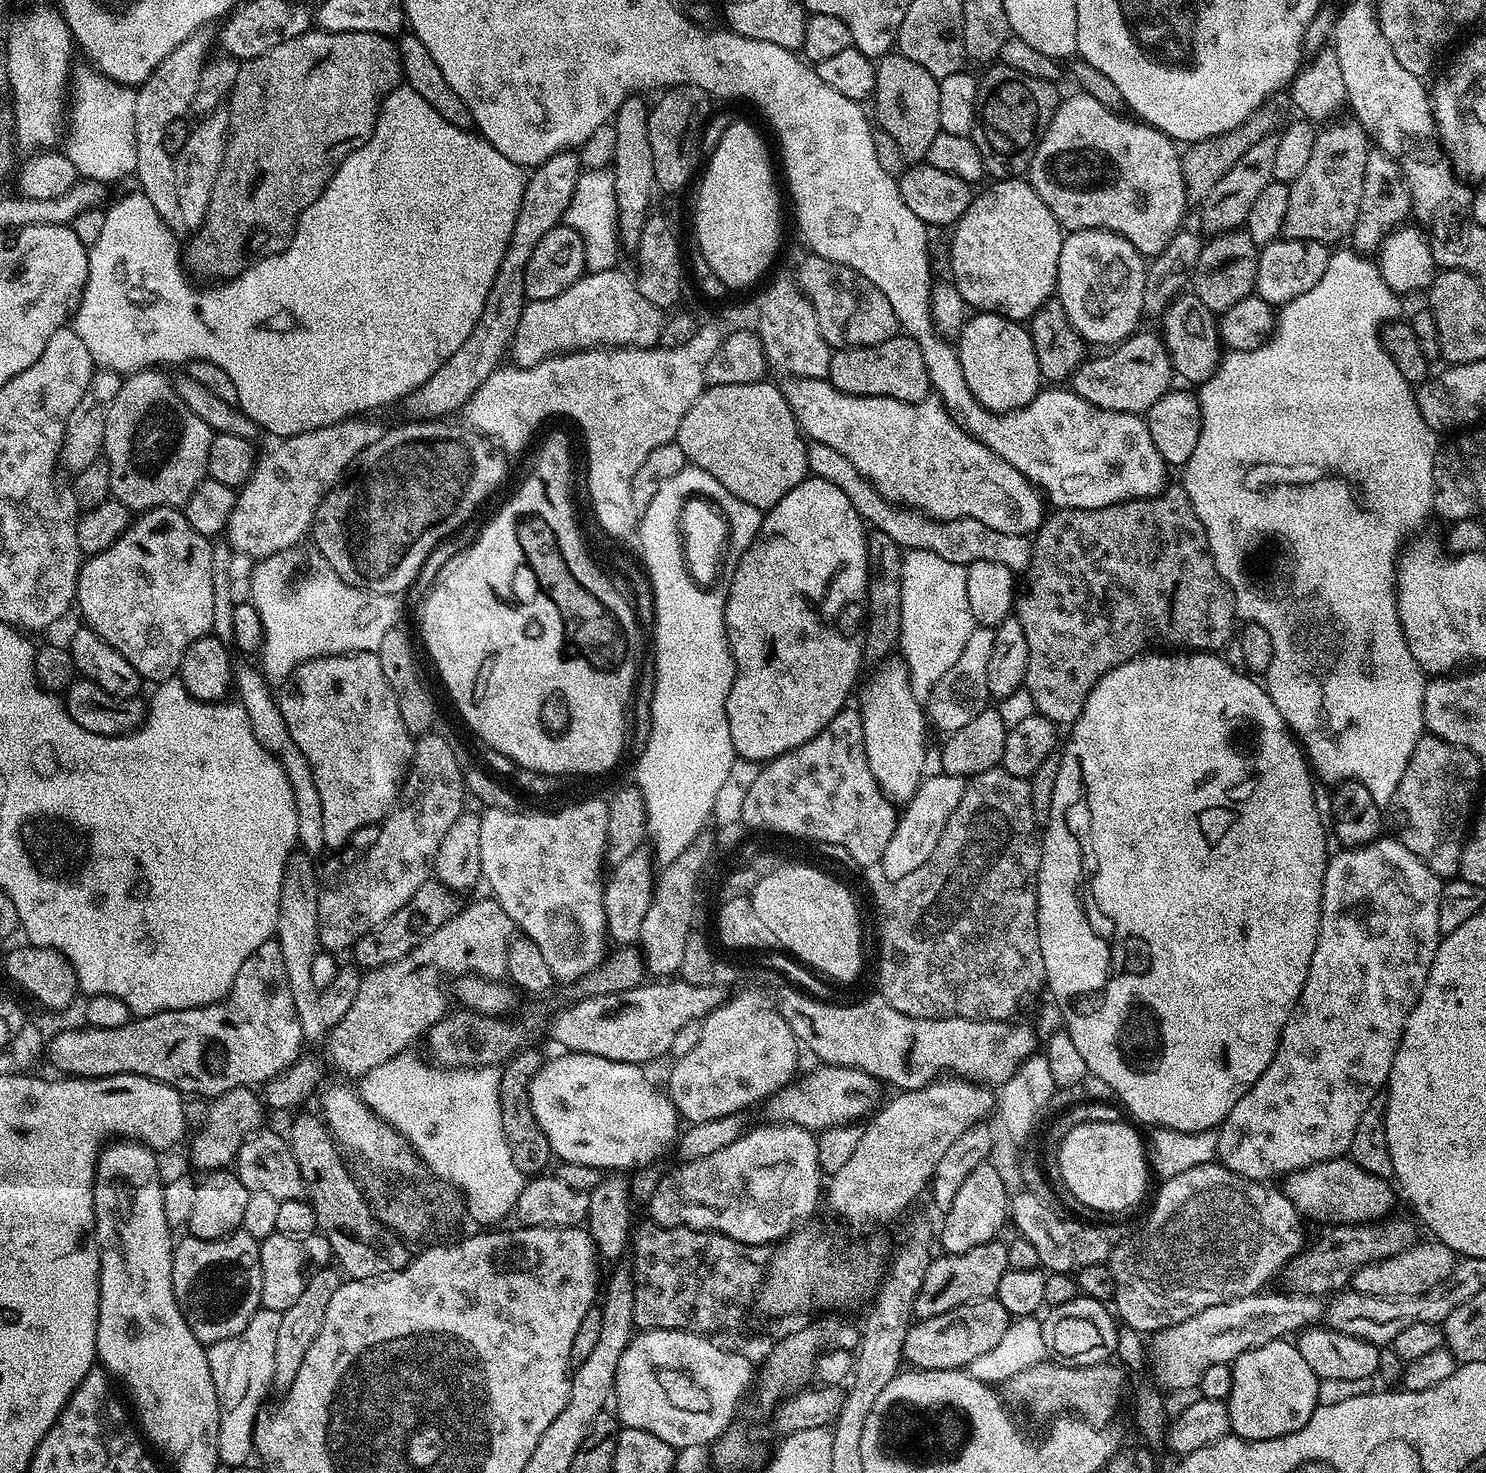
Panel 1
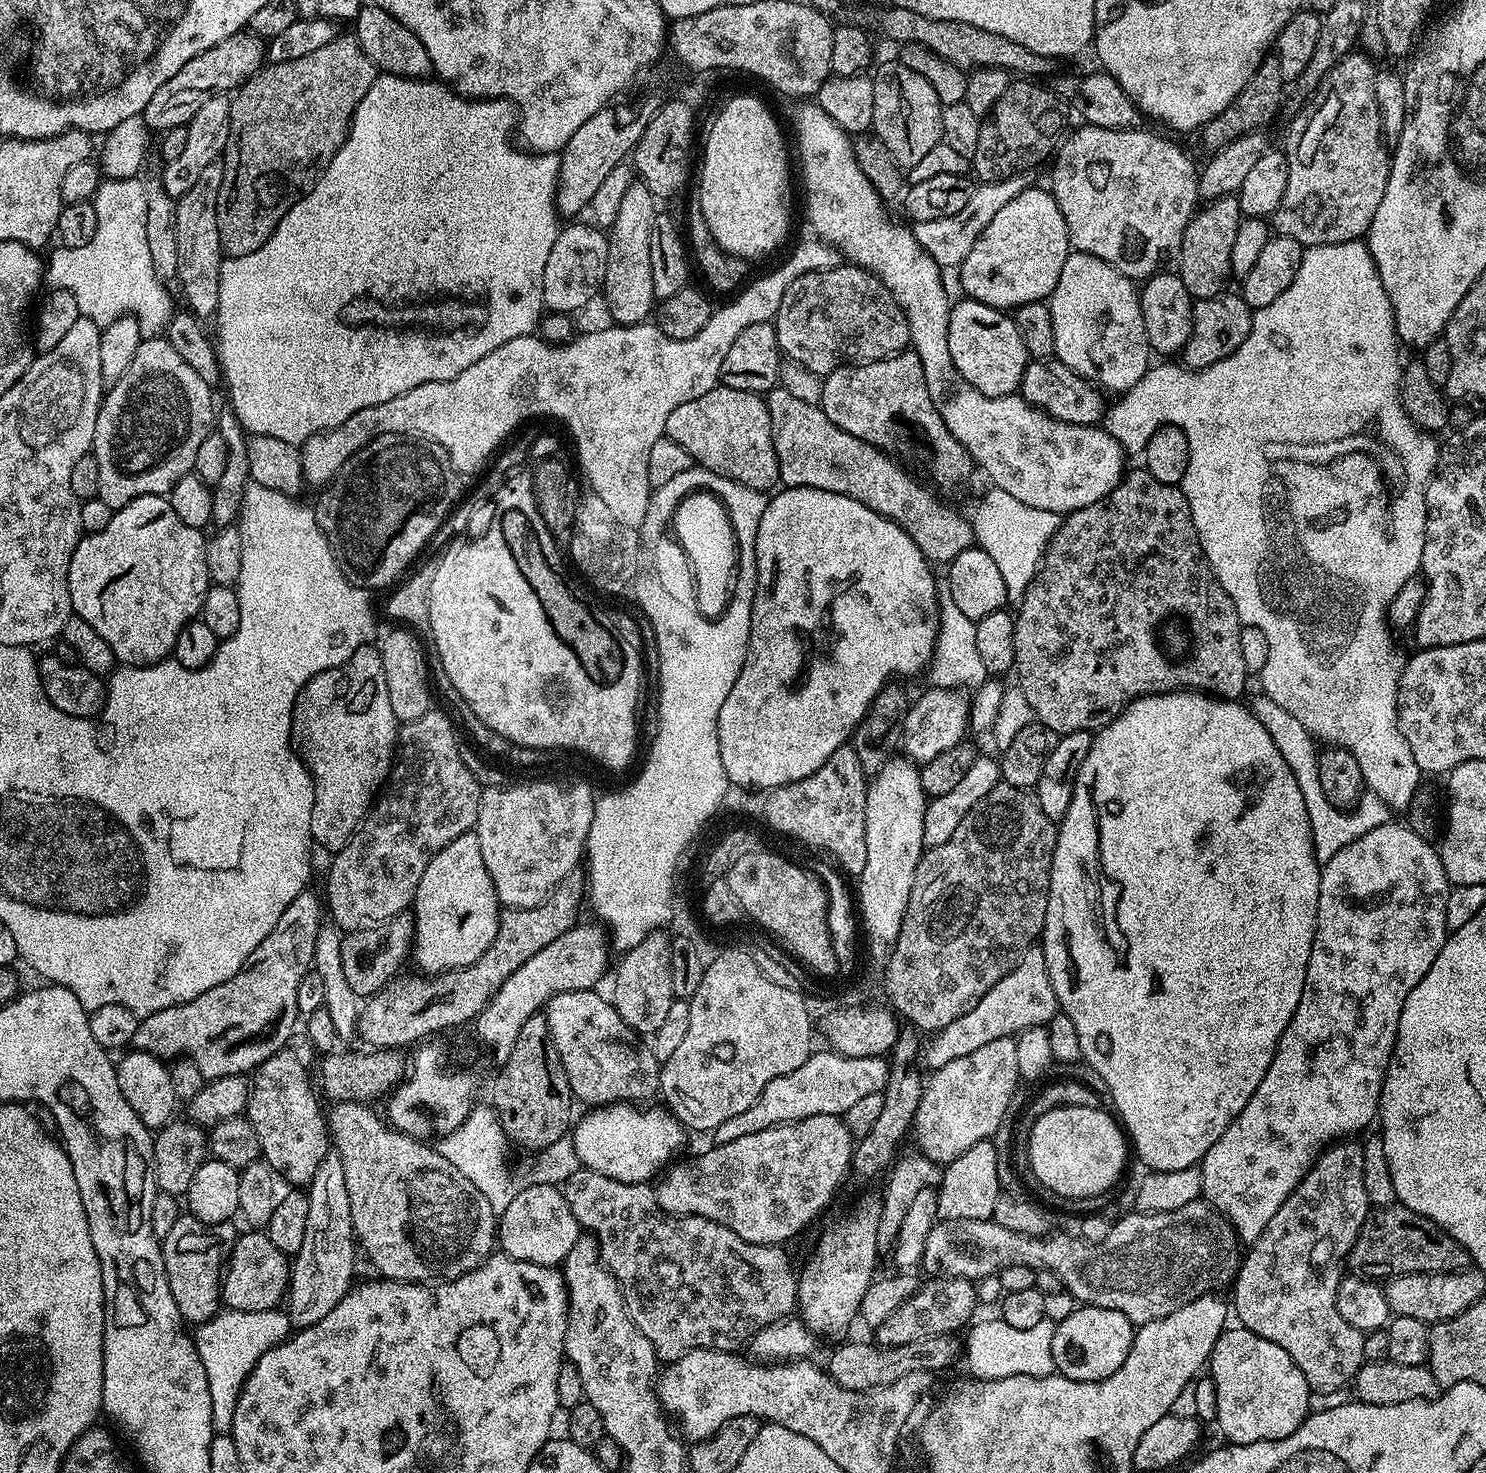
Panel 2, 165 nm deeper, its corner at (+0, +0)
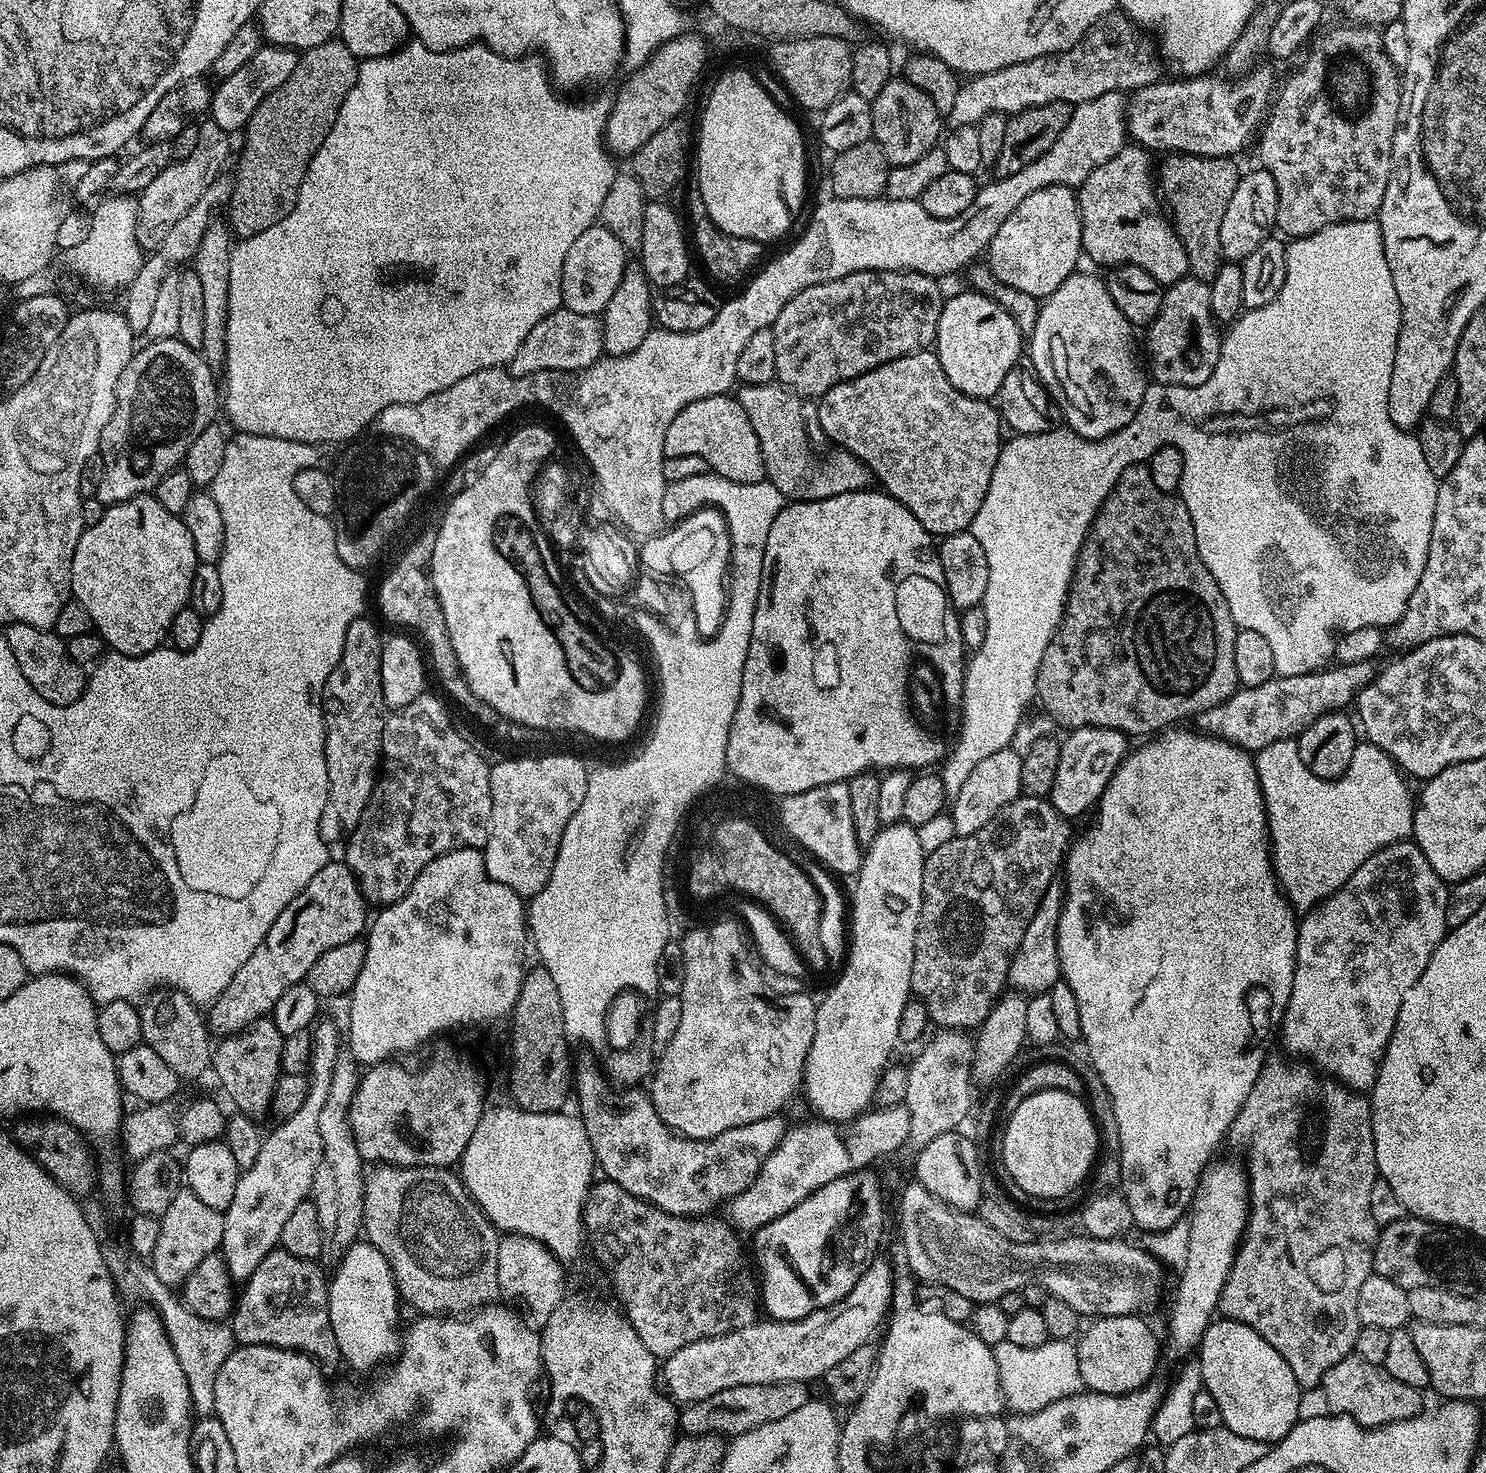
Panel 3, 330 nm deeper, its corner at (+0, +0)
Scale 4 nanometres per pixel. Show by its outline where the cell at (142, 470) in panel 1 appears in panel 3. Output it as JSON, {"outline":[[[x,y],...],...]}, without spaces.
{"outline":[[[179,338],[154,340],[145,345],[141,352],[139,349],[133,355],[126,370],[122,370],[122,378],[118,378],[114,414],[110,422],[106,422],[106,430],[102,430],[99,452],[105,469],[95,496],[106,506],[151,493],[163,476],[183,465],[190,442],[194,442],[194,438],[198,438],[198,434],[217,419],[218,384],[212,381],[214,369],[204,361],[199,351],[186,346]]]}

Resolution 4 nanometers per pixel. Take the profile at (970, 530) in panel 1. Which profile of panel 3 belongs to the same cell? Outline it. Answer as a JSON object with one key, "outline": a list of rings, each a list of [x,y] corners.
{"outline":[[[779,382],[745,384],[739,390],[742,410],[746,410],[746,418],[750,418],[754,434],[758,434],[765,477],[771,484],[778,486],[778,490],[789,501],[834,498],[838,494],[862,492],[869,487],[868,468],[854,454],[843,450],[831,450],[825,456],[812,453],[814,444],[808,440],[806,426],[799,417],[802,400],[796,393],[789,392]]]}

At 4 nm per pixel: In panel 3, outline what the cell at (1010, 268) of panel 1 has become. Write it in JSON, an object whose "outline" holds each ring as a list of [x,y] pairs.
{"outline":[[[1052,185],[1023,199],[1018,208],[1006,218],[1006,222],[998,226],[998,234],[994,234],[986,249],[986,263],[1006,286],[1014,286],[1014,290],[1022,290],[1037,298],[1047,298],[1077,271],[1079,264],[1076,263],[1082,260],[1081,242],[1080,201],[1077,193],[1066,185]]]}

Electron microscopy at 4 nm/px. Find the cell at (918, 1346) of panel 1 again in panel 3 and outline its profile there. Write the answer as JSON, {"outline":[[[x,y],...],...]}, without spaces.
{"outline":[[[754,1383],[749,1386],[736,1386],[719,1391],[706,1400],[687,1405],[679,1413],[679,1427],[685,1435],[702,1436],[713,1433],[721,1436],[733,1436],[746,1433],[751,1429],[775,1419],[786,1418],[804,1406],[812,1398],[809,1383]]]}

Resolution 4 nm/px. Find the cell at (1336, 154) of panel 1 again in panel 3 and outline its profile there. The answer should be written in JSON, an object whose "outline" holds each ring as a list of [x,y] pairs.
{"outline":[[[1344,22],[1341,28],[1332,28],[1329,32],[1321,31],[1319,35],[1311,41],[1310,47],[1307,49],[1308,57],[1300,64],[1300,72],[1292,72],[1288,76],[1288,81],[1284,85],[1279,85],[1278,91],[1274,96],[1274,103],[1271,105],[1270,111],[1267,113],[1266,119],[1263,121],[1262,127],[1258,132],[1258,140],[1260,136],[1260,162],[1259,167],[1269,171],[1273,175],[1275,185],[1278,188],[1278,206],[1275,227],[1284,231],[1283,235],[1288,238],[1298,236],[1309,236],[1318,230],[1322,230],[1331,224],[1340,224],[1344,220],[1371,220],[1377,215],[1382,206],[1382,198],[1386,194],[1386,186],[1390,182],[1390,174],[1392,173],[1392,147],[1394,146],[1394,138],[1396,137],[1396,129],[1402,120],[1402,76],[1395,66],[1390,62],[1390,58],[1386,58],[1386,50],[1382,50],[1382,38],[1379,31],[1375,27],[1365,27],[1351,22]]]}

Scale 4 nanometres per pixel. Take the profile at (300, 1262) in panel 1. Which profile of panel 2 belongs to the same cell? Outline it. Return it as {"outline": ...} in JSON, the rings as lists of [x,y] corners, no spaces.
{"outline":[[[244,1230],[236,1237],[236,1245],[228,1256],[220,1281],[220,1299],[225,1309],[270,1310],[285,1299],[290,1288],[290,1260],[274,1242],[267,1231]]]}

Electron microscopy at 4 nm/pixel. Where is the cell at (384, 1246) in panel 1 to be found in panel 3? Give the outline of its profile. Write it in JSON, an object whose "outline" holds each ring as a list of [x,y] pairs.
{"outline":[[[271,1018],[255,1020],[249,1028],[225,1036],[211,1049],[211,1071],[216,1071],[224,1092],[237,1104],[243,1115],[260,1118],[269,1111],[276,1084],[280,1081],[284,1035]]]}

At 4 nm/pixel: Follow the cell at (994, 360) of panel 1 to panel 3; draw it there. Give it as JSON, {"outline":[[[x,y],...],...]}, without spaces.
{"outline":[[[969,290],[957,296],[949,295],[938,318],[938,330],[934,345],[936,357],[946,370],[946,378],[962,394],[988,400],[999,393],[1006,374],[1022,356],[1022,337],[1014,318],[981,292]]]}

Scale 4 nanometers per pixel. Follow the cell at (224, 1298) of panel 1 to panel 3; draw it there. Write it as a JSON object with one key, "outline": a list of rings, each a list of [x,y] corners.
{"outline":[[[179,1192],[160,1217],[158,1246],[154,1246],[154,1254],[150,1258],[154,1275],[169,1286],[183,1284],[190,1270],[194,1270],[194,1266],[198,1266],[202,1258],[213,1255],[219,1249],[223,1225],[224,1217],[221,1212],[206,1206],[206,1202],[199,1200],[192,1192]]]}

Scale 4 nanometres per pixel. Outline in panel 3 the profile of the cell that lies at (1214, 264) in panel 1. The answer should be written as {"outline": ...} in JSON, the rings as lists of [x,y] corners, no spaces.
{"outline":[[[1168,154],[1158,164],[1158,192],[1170,213],[1170,223],[1176,229],[1178,238],[1186,250],[1188,267],[1191,275],[1199,280],[1212,281],[1218,274],[1222,257],[1219,246],[1222,218],[1225,217],[1226,206],[1233,197],[1234,188],[1242,175],[1242,168],[1231,156],[1186,156],[1183,154]]]}

